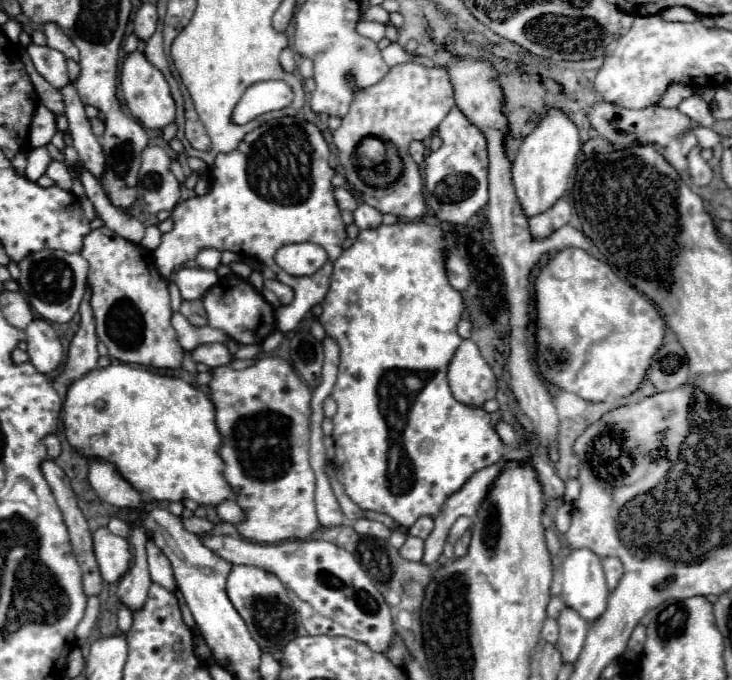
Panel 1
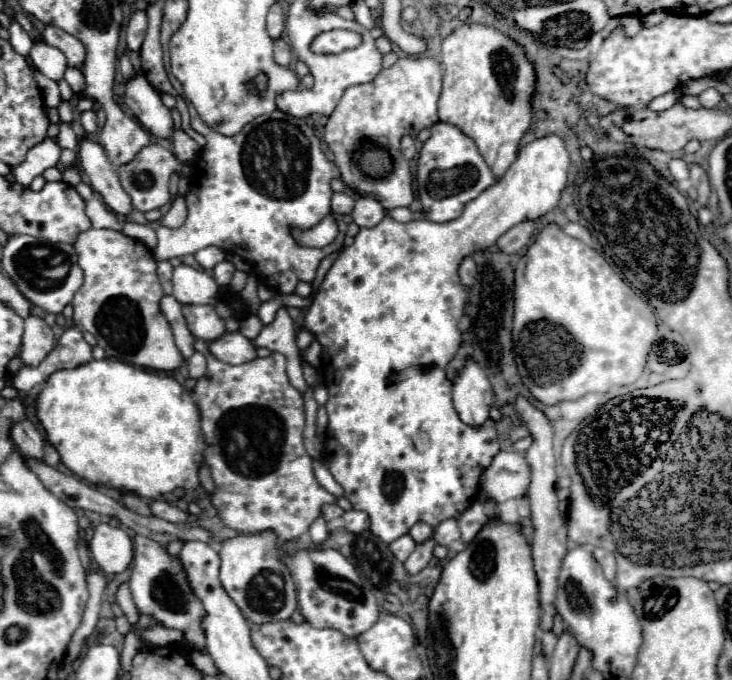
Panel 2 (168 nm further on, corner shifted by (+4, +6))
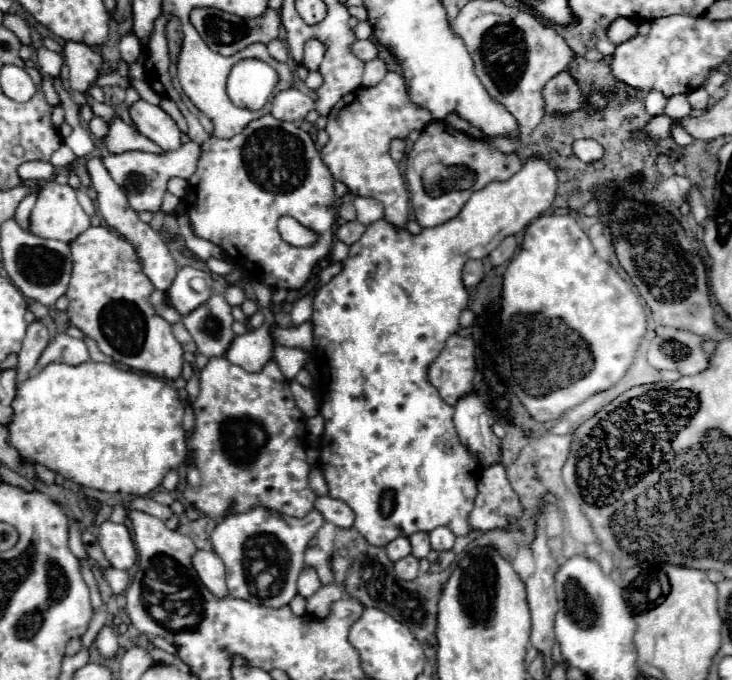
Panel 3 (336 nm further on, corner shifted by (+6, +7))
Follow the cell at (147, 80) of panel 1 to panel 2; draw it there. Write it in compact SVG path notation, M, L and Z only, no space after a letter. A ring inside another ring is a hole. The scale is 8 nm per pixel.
M137 75L135 79L127 81L125 105L151 135L155 135L157 139L171 139L171 111L163 105L161 95L151 87L151 83L145 77Z

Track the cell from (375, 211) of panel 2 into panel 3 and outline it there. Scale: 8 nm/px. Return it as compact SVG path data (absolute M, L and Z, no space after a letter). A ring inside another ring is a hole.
M357 196L353 204L355 204L355 210L357 210L357 222L361 222L363 226L369 226L375 220L383 218L383 204L375 198Z

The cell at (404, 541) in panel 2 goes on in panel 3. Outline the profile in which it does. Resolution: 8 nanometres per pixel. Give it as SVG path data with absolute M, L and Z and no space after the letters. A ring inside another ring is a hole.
M401 536L401 538L395 538L393 542L389 542L385 546L385 550L387 550L387 556L393 562L397 562L397 560L401 560L401 558L405 558L405 556L411 554L411 544L409 544L409 540L405 536Z

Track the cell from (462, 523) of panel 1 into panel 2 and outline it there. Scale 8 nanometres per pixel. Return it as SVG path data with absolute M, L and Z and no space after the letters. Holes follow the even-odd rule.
M447 519L447 521L439 523L439 525L435 527L435 531L433 531L433 537L435 537L435 543L439 543L439 545L443 545L443 547L447 547L447 545L453 543L453 541L457 541L457 539L461 537L457 521L455 521L455 519Z

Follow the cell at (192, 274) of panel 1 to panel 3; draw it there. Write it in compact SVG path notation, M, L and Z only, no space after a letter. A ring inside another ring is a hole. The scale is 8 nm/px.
M185 266L177 272L171 288L167 290L167 300L171 306L177 308L181 316L193 312L193 308L201 306L213 294L213 276L205 270L197 270Z

